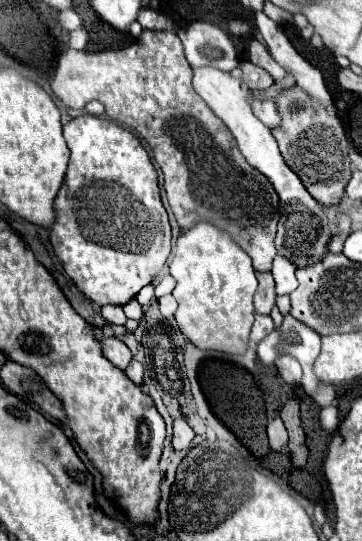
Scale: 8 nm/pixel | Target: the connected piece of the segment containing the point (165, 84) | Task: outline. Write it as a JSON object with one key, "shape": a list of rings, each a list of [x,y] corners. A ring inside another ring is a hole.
{"shape":[[[143,30],[139,40],[123,50],[107,50],[95,54],[77,52],[71,48],[65,50],[59,56],[55,76],[51,80],[51,90],[67,108],[83,108],[87,102],[99,100],[105,106],[105,114],[113,122],[129,126],[149,142],[155,162],[163,172],[167,200],[181,232],[187,232],[197,222],[209,222],[225,230],[237,242],[237,246],[251,256],[255,270],[269,272],[271,262],[277,254],[273,240],[279,222],[279,196],[275,194],[269,180],[247,164],[229,128],[211,112],[203,98],[199,98],[199,94],[193,90],[191,78],[193,70],[185,60],[179,36],[167,30]]]}

